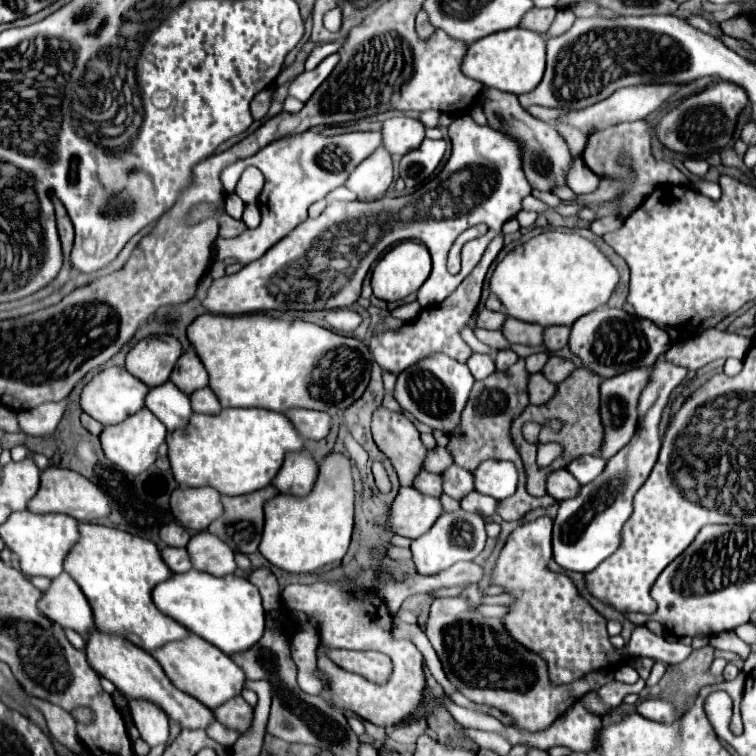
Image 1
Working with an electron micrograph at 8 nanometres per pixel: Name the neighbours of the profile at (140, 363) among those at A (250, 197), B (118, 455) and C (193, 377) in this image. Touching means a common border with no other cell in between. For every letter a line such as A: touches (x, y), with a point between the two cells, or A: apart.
A: apart
B: apart
C: touches (175, 366)

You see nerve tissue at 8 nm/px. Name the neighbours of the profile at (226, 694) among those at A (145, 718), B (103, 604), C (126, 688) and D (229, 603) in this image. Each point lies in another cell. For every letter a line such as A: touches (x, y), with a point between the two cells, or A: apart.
A: apart
B: touches (171, 642)
C: touches (175, 684)
D: touches (211, 643)

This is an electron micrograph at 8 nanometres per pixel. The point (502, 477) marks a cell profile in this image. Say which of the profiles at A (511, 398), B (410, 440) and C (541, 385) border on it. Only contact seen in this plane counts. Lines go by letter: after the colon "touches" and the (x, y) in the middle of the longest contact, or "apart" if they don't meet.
A: touches (500, 460)
B: apart
C: apart

